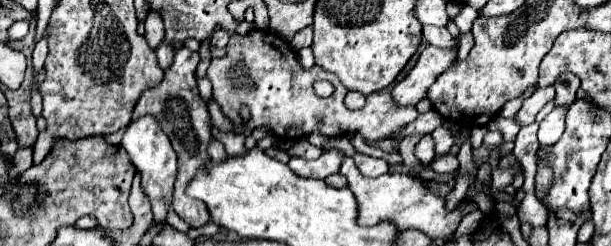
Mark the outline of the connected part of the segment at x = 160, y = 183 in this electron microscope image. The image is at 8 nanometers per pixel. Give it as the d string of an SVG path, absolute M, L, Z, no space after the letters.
M144 115L144 117L134 119L126 127L126 133L124 133L120 145L126 149L132 163L136 165L136 169L142 175L144 191L152 201L154 219L156 221L166 221L168 207L172 205L172 187L174 187L174 181L176 181L176 153L174 153L170 141L168 141L168 137L162 133L158 121L152 115Z

